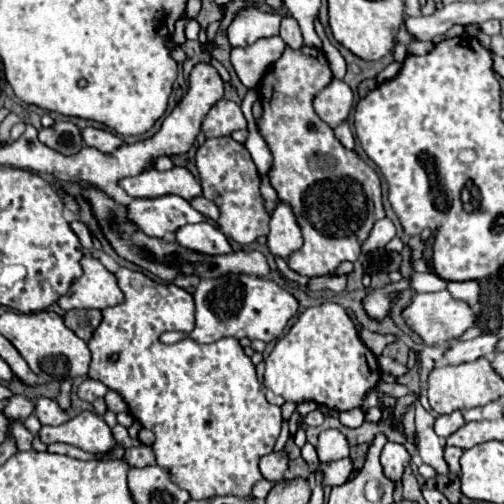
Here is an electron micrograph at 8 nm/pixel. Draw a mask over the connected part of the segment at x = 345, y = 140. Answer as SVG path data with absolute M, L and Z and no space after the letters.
M341 122L335 130L335 136L337 136L337 140L345 146L345 148L353 148L353 134L351 134L351 130L349 130L349 124L347 122Z

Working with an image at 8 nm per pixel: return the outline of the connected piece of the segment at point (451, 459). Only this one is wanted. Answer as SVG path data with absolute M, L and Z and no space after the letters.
M447 446L445 448L445 462L447 462L451 474L459 474L461 472L461 466L459 466L461 454L463 454L461 448L453 448L453 446Z

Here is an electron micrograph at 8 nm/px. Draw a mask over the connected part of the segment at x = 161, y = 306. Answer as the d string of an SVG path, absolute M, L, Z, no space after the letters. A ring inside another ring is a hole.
M119 268L115 274L119 288L125 294L123 304L105 308L103 320L87 342L91 350L89 378L103 382L109 390L123 396L129 412L143 428L155 434L153 452L159 466L167 468L185 488L191 498L201 500L209 496L247 496L255 482L263 478L259 470L261 456L273 452L273 446L281 432L281 408L265 400L261 382L255 376L251 358L245 356L237 338L221 338L215 344L199 344L189 332L195 326L193 296L175 284L159 284L141 272ZM177 330L187 336L175 344L163 344L159 336L163 332ZM111 354L117 354L117 362L107 362Z

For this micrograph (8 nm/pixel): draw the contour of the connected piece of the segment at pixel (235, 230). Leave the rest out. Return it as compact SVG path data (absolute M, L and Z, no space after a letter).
M217 136L217 138L207 138L199 150L197 150L197 170L199 170L199 180L201 180L201 188L203 188L203 196L211 202L217 204L221 216L219 216L219 228L223 234L227 234L229 238L233 238L235 242L241 244L249 244L255 242L259 236L267 236L269 232L269 216L263 208L263 200L259 194L259 176L257 176L257 168L251 160L251 154L247 152L245 144L235 142L231 136Z

